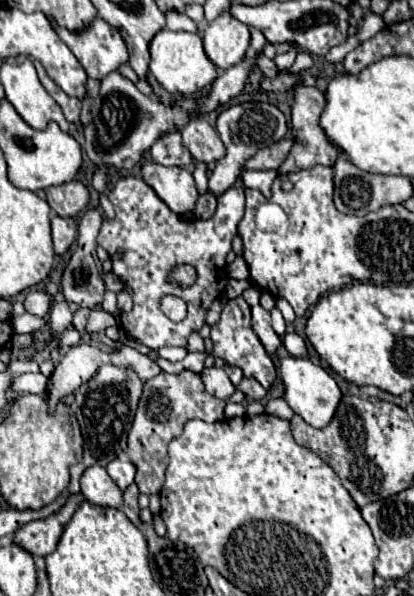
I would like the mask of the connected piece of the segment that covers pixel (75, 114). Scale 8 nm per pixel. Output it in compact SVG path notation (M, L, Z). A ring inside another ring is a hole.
M36 60L34 62L34 66L36 66L36 70L38 70L38 78L42 80L42 86L46 88L46 92L60 104L60 108L62 108L62 112L64 112L64 116L66 116L66 120L68 122L78 122L80 120L80 108L82 108L82 100L78 100L78 98L70 98L66 92L62 92L50 78L48 78L48 74L46 74L46 70L44 70L44 66Z

